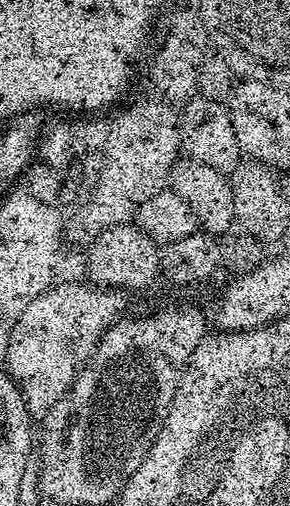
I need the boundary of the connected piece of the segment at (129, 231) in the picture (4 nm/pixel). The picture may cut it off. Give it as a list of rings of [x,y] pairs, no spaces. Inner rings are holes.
[[[136,224],[113,226],[101,230],[85,251],[86,275],[91,283],[103,288],[121,288],[123,291],[142,290],[150,286],[160,274],[160,246]]]

